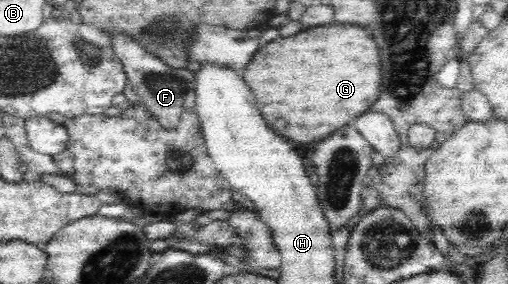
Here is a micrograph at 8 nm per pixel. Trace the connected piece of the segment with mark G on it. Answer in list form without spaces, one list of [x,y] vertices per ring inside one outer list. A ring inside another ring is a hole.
[[[332,24],[268,42],[244,75],[269,126],[299,144],[317,142],[352,124],[374,106],[384,88],[381,52],[373,36],[361,26]]]

